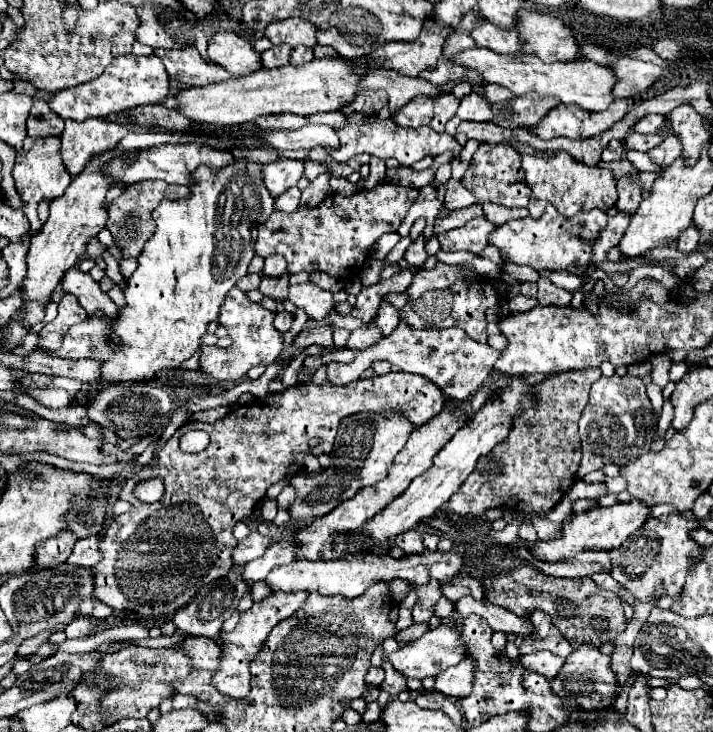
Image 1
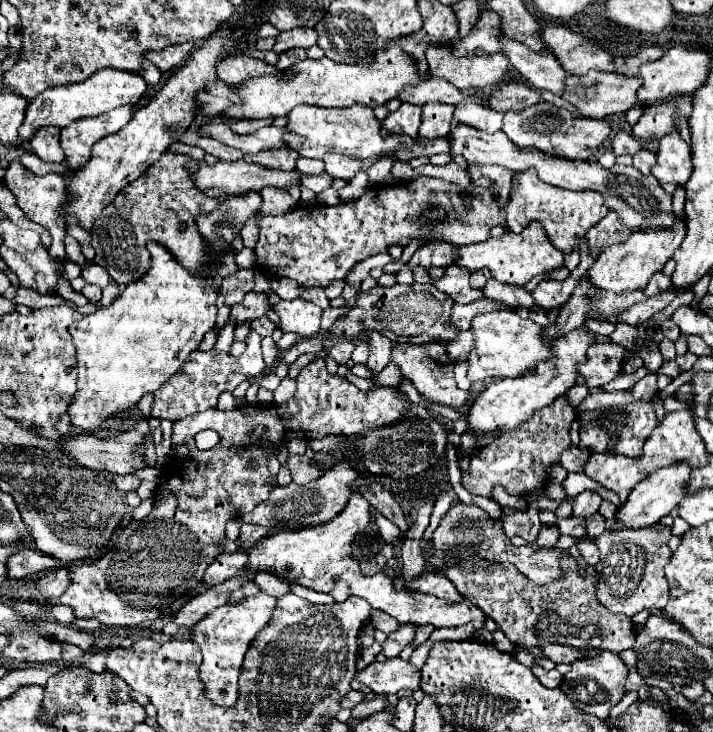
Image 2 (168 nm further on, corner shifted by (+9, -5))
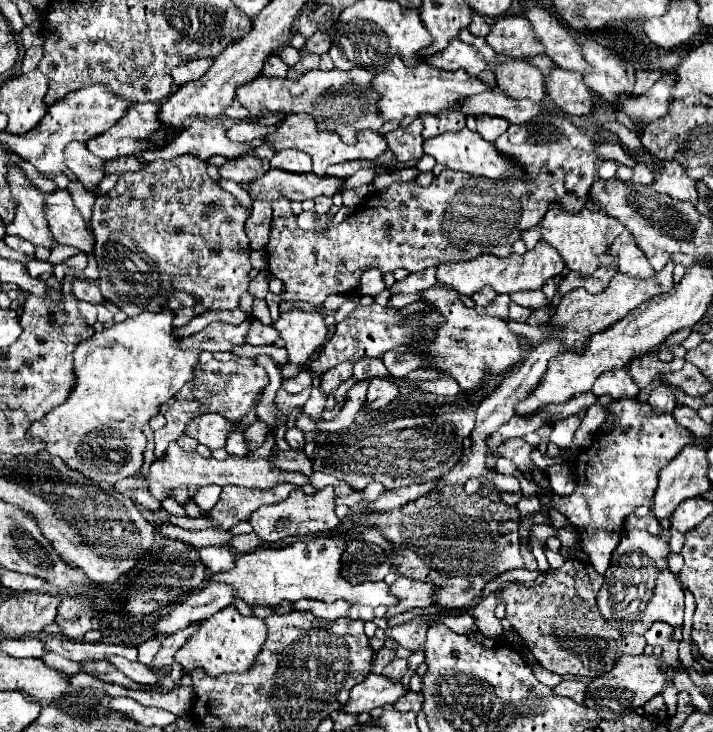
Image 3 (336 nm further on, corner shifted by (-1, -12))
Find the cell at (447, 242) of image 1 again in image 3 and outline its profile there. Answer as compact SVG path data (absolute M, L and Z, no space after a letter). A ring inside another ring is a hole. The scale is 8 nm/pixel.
M427 268L423 272L411 272L405 280L397 282L391 290L391 294L397 294L397 292L405 292L405 294L415 294L415 292L421 292L421 290L427 290L431 286L437 284L435 280L435 272L437 268Z

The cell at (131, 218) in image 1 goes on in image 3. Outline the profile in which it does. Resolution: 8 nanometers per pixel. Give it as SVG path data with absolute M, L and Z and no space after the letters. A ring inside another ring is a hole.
M193 156L155 160L138 172L123 172L115 187L97 196L93 205L93 254L101 272L99 288L103 296L123 308L127 316L135 316L141 310L159 310L167 304L175 310L177 328L205 310L237 308L239 296L247 292L249 286L251 248L245 234L249 214L249 208L241 206L231 192L209 178L207 162L195 160Z

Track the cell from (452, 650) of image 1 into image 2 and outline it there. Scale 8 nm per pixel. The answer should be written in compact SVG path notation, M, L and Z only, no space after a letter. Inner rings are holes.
M401 657L387 659L383 663L373 661L363 671L355 673L355 679L367 685L377 695L389 695L399 691L417 691L421 685L421 675L417 669L411 667L409 661Z

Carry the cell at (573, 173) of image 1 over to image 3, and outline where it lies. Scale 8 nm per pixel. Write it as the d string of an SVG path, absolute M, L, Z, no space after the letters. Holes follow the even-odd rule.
M551 202L547 214L543 216L543 220L533 226L533 228L527 228L521 232L521 240L527 244L527 248L531 250L539 240L545 240L549 242L553 248L559 250L559 254L563 256L565 260L565 266L569 270L575 270L579 272L581 276L591 276L597 268L599 268L599 260L597 256L603 254L607 250L607 246L625 230L625 226L607 216L605 212L593 212L589 208L583 208L583 212L563 212L559 208L559 204Z

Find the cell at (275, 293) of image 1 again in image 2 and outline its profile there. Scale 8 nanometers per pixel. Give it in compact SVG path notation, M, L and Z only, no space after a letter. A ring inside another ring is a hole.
M247 293L245 299L237 305L233 305L231 309L231 315L229 315L229 321L235 323L235 325L241 325L241 323L247 323L247 321L253 321L261 315L267 313L269 309L269 299L263 295L263 293Z

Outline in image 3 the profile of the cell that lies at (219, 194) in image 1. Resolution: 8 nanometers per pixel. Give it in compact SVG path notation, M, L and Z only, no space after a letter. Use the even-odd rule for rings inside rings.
M163 306L159 312L143 310L141 314L113 324L107 330L95 332L89 340L79 342L73 352L77 384L71 396L65 404L53 408L39 422L31 424L29 434L47 442L49 454L61 456L69 468L81 472L93 484L103 488L113 486L121 478L137 474L141 470L143 448L147 444L145 434L141 432L143 424L147 424L159 412L159 404L173 398L187 380L197 376L195 366L199 364L201 350L181 348L183 338L175 334L173 320L175 312L169 306Z

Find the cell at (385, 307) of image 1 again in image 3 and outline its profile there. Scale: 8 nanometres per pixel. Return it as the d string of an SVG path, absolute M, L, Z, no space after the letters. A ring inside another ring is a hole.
M375 376L369 380L369 390L367 390L367 402L365 408L375 410L375 408L385 408L389 402L393 402L399 396L399 388L391 382L391 376Z

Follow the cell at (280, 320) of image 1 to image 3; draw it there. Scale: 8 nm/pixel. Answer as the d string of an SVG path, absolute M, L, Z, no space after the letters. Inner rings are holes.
M255 320L245 340L247 344L261 346L261 344L275 344L277 338L279 338L279 330L275 330L273 324L263 324L261 320Z

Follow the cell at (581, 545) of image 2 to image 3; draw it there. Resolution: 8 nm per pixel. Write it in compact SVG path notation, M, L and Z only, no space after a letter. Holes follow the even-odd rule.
M635 398L613 402L609 418L615 420L615 430L599 436L577 456L577 486L573 494L553 494L553 508L577 526L581 546L599 574L605 574L609 568L611 552L621 538L623 520L633 514L635 508L651 506L659 470L667 466L671 456L677 456L687 444L691 444L691 440L695 440L671 414L655 414L649 404L639 404Z

